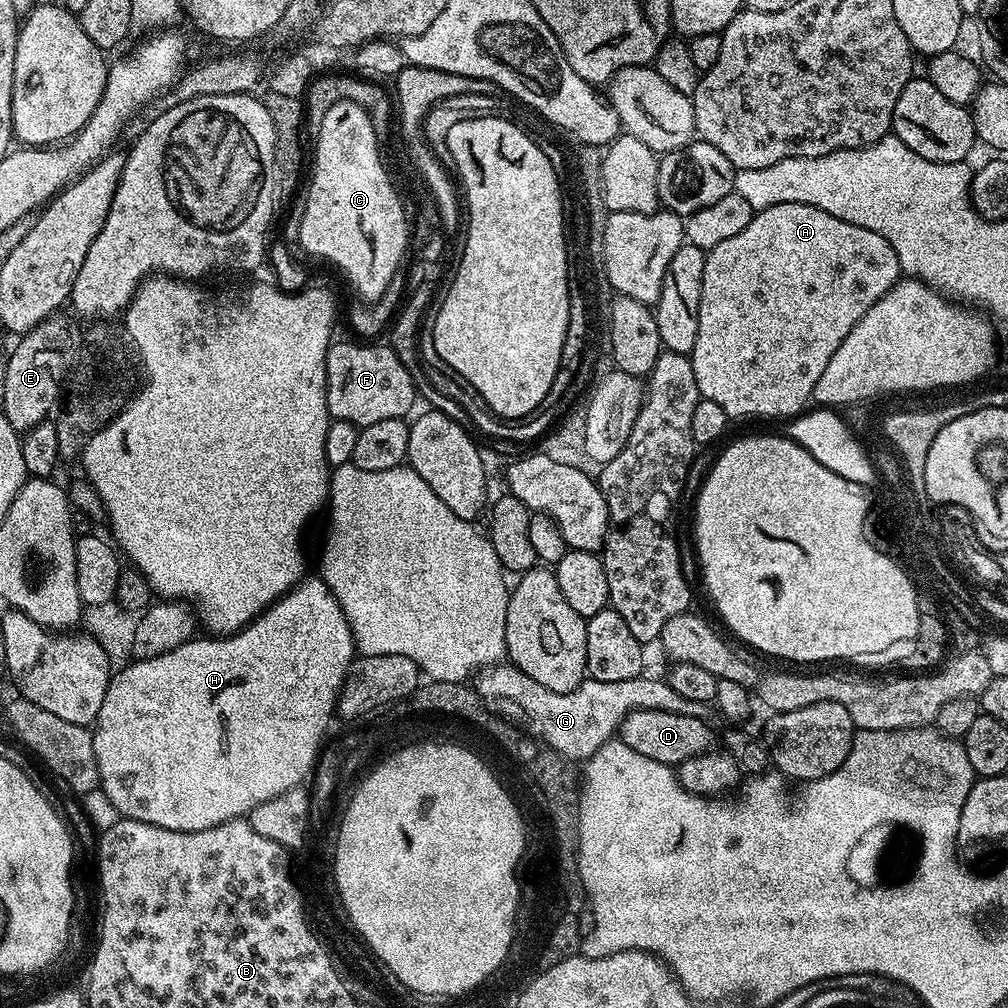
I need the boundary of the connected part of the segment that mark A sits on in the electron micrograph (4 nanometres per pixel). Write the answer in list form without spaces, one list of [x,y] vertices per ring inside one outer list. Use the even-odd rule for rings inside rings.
[[[802,202],[759,209],[746,230],[726,238],[704,257],[698,339],[690,354],[701,397],[722,406],[730,418],[800,416],[809,407],[822,370],[834,358],[834,350],[842,346],[842,338],[901,276],[894,246],[874,230],[854,226]]]

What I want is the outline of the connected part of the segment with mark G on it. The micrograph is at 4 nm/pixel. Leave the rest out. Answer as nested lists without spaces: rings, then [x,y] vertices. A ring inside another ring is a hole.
[[[501,662],[489,667],[488,680],[484,680],[484,692],[508,692],[516,704],[524,704],[532,716],[536,716],[541,727],[541,738],[554,744],[558,754],[575,762],[586,762],[591,756],[617,735],[626,714],[634,710],[666,710],[670,714],[707,717],[708,704],[682,698],[678,690],[668,685],[667,679],[655,680],[649,674],[626,678],[626,682],[598,682],[586,678],[578,687],[569,692],[546,690],[530,674],[522,674],[511,662]]]

